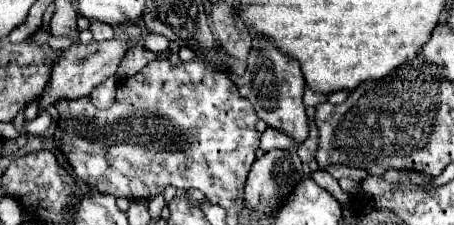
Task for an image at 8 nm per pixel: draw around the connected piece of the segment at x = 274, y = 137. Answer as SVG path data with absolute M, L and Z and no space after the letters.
M270 126L262 132L260 136L260 148L264 152L270 152L274 148L280 148L280 150L288 150L292 148L296 142L292 142L292 138L288 138L288 134L282 134L280 130L272 130Z

